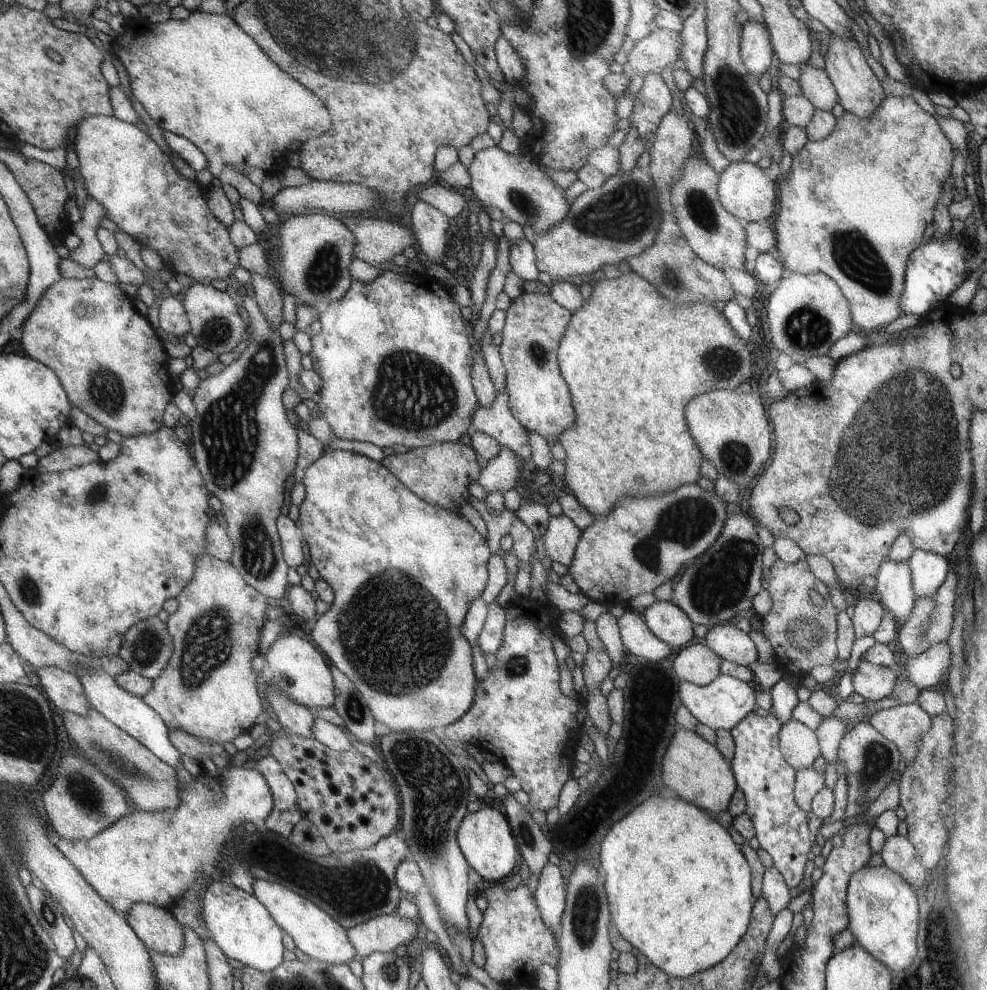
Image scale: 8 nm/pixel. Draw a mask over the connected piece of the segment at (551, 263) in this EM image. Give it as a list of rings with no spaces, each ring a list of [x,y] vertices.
[[[634,168],[627,174],[616,174],[598,189],[588,189],[576,198],[567,216],[534,240],[535,256],[539,272],[548,273],[554,280],[573,276],[590,275],[600,267],[620,266],[626,258],[638,255],[644,248],[654,244],[661,227],[661,212],[664,205],[657,200],[652,177],[646,169]]]

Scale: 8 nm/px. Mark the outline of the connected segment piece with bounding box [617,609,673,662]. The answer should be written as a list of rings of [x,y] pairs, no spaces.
[[[636,609],[632,614],[628,610],[617,622],[626,651],[655,662],[670,656],[673,648],[654,634]]]

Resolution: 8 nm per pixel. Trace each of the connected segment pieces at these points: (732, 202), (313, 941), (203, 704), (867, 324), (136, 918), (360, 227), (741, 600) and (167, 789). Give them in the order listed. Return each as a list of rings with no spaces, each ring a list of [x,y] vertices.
[[[730,161],[730,165],[722,172],[717,194],[721,197],[721,204],[725,206],[726,210],[746,223],[768,218],[772,214],[774,202],[776,202],[774,182],[766,176],[766,172],[762,168],[744,161]]]
[[[256,879],[254,896],[269,909],[277,920],[277,924],[286,930],[294,940],[296,948],[304,952],[310,959],[324,963],[340,965],[350,963],[357,958],[357,950],[349,940],[349,932],[338,921],[333,920],[324,909],[318,908],[313,901],[302,897],[300,893],[290,891],[284,885]]]
[[[208,552],[196,556],[196,571],[193,578],[176,598],[179,606],[168,618],[167,630],[174,638],[174,654],[153,688],[144,696],[145,702],[163,717],[170,731],[182,730],[205,743],[224,745],[234,736],[251,730],[258,714],[262,712],[262,700],[258,694],[256,674],[252,672],[252,654],[258,650],[260,626],[265,624],[266,598],[251,588],[241,573]]]
[[[886,97],[877,107],[877,111],[870,117],[861,118],[852,112],[845,111],[844,116],[838,118],[833,132],[823,140],[808,140],[804,147],[792,156],[792,166],[788,176],[778,176],[778,213],[775,214],[774,221],[771,222],[775,232],[776,244],[778,244],[778,254],[780,263],[790,273],[808,275],[811,273],[823,273],[836,281],[849,302],[850,313],[853,324],[859,326],[864,332],[876,332],[886,328],[894,318],[900,316],[901,293],[905,289],[905,272],[908,270],[909,260],[914,251],[914,244],[922,244],[922,234],[926,226],[934,221],[936,206],[943,192],[943,185],[950,177],[952,170],[952,146],[946,140],[946,136],[940,132],[940,126],[934,117],[926,113],[916,101],[909,97],[897,98]]]
[[[135,903],[128,914],[130,927],[152,952],[179,955],[184,944],[180,923],[170,910],[149,903]]]
[[[346,216],[342,223],[356,238],[353,256],[372,265],[390,261],[405,248],[413,246],[412,230],[396,222]]]
[[[747,513],[732,514],[727,519],[725,528],[717,542],[707,549],[706,553],[686,564],[686,572],[676,584],[672,594],[672,602],[689,614],[694,625],[718,626],[738,617],[752,606],[752,598],[762,590],[762,552],[764,544],[760,542],[756,524]]]
[[[97,709],[91,716],[68,712],[64,713],[64,724],[70,737],[73,737],[108,775],[115,777],[129,790],[135,808],[154,813],[177,808],[182,803],[179,795],[181,784],[175,768],[162,761],[156,753],[142,745],[136,737],[130,736],[107,715],[101,714]]]

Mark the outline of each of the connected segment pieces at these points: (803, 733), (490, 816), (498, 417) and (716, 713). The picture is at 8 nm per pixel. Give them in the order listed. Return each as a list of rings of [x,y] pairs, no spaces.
[[[793,719],[785,722],[781,729],[780,748],[785,760],[796,770],[813,767],[813,763],[821,755],[815,731]]]
[[[494,808],[467,814],[457,831],[458,843],[468,865],[484,880],[491,884],[502,883],[502,878],[512,874],[518,864],[520,852],[510,832],[506,818]]]
[[[506,390],[497,394],[488,407],[479,407],[474,416],[475,430],[494,438],[522,460],[530,460],[527,430],[512,415]]]
[[[719,675],[713,683],[704,687],[682,681],[679,696],[683,705],[698,719],[699,723],[714,731],[721,729],[730,731],[757,707],[756,690],[745,681],[729,675]]]

